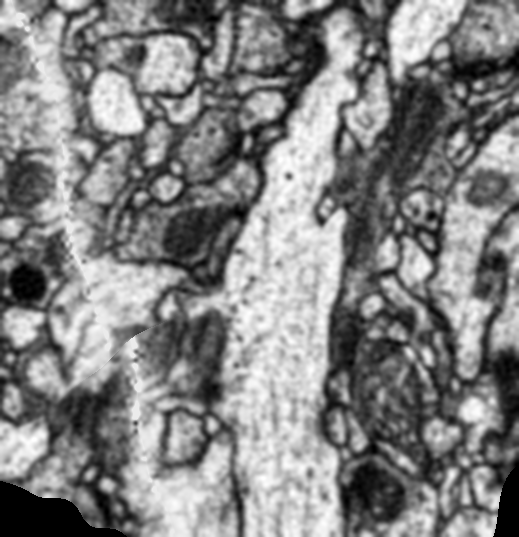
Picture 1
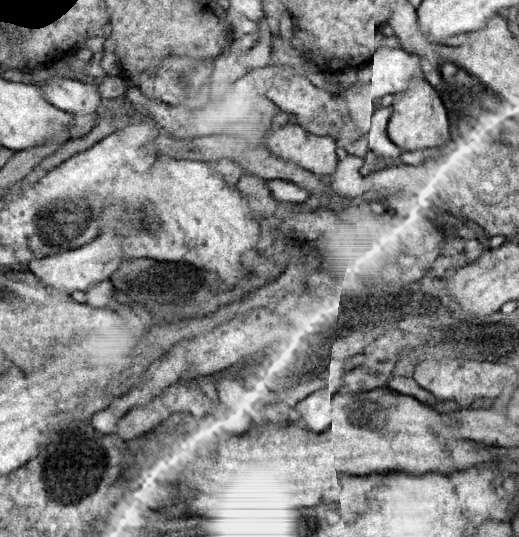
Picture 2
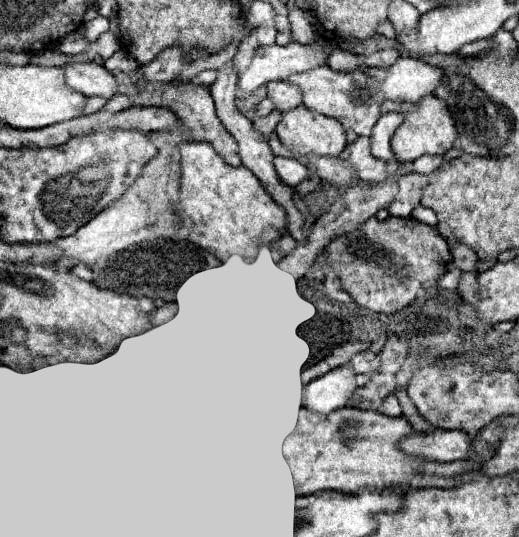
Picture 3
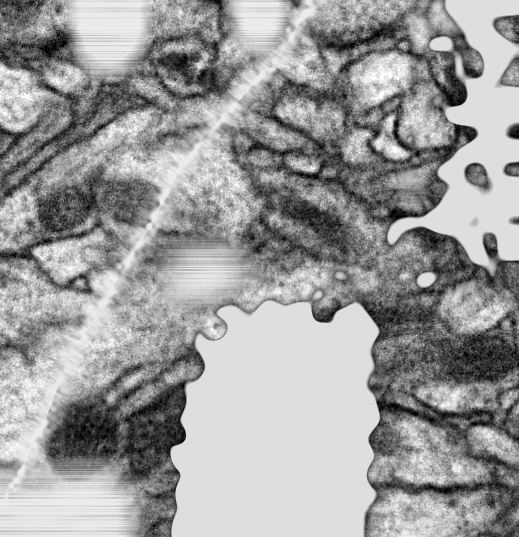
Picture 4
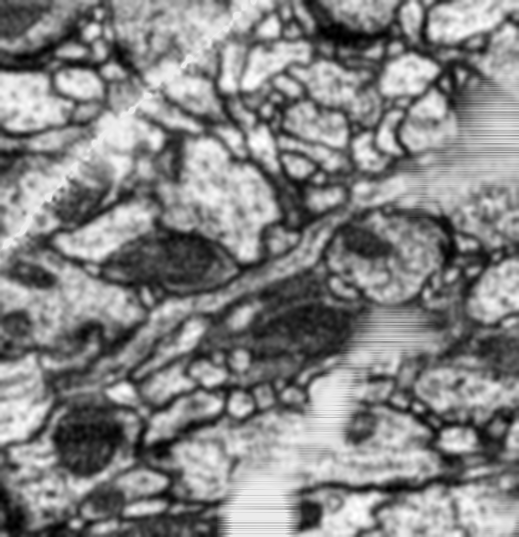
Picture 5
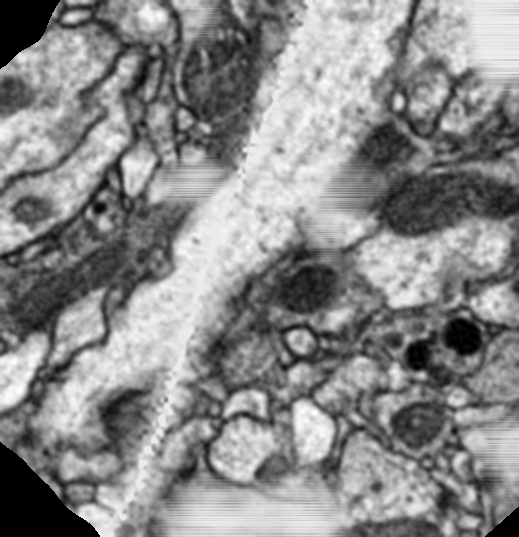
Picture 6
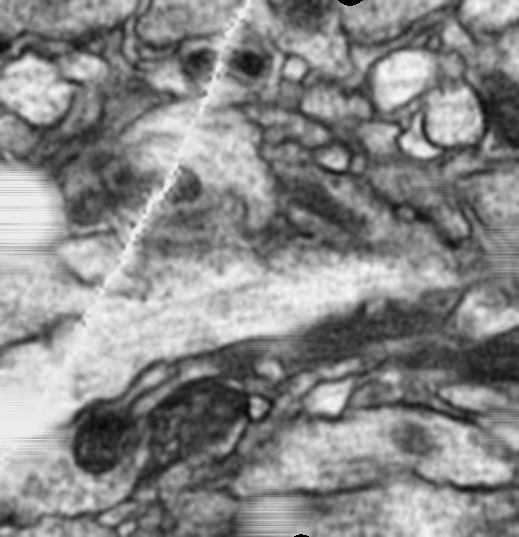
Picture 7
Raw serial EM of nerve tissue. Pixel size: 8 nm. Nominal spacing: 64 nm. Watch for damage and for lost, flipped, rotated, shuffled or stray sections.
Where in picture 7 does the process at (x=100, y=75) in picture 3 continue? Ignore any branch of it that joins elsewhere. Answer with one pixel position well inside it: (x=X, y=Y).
(x=79, y=66)

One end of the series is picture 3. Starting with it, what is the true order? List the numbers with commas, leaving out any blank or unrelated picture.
3, 5, 2, 4, 7, 1, 6

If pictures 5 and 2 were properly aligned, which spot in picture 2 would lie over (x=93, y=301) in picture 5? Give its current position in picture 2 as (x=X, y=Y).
(x=81, y=328)

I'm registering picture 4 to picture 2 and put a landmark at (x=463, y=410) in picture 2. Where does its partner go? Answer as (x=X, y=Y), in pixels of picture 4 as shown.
(x=461, y=425)

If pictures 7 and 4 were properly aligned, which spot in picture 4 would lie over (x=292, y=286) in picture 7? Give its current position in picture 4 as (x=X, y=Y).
(x=267, y=291)

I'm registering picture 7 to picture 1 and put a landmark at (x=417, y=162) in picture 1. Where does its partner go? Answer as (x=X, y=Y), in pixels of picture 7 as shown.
(x=423, y=366)

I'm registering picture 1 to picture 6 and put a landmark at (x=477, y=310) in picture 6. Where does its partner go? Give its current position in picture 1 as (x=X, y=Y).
(x=28, y=313)

